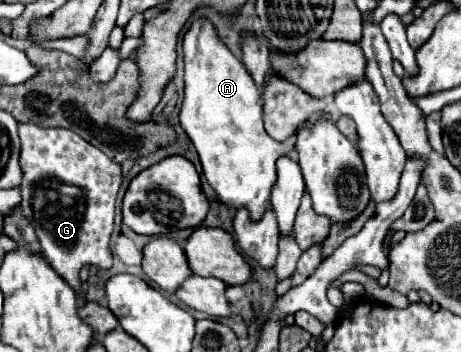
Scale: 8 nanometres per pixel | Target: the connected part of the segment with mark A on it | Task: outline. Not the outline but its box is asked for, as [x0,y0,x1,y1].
[179,20,295,220]

